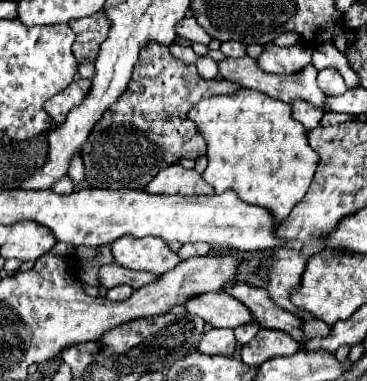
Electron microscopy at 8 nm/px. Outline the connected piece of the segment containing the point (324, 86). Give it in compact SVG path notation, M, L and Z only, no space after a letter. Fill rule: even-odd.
M333 68L321 70L319 76L317 76L317 84L327 96L339 96L339 94L345 94L345 90L347 90L341 74Z

